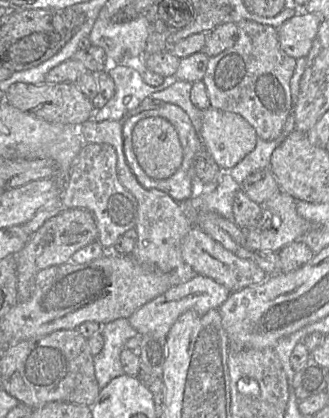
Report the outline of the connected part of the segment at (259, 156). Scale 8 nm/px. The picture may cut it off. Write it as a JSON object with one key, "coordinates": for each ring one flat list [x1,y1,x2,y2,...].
{"coordinates":[[290,111,285,122,282,133,274,140,263,140,258,138,255,148,248,153,236,166,231,168,229,173,235,181,241,183,251,174,269,169,273,151,285,140,295,129,295,112]]}

